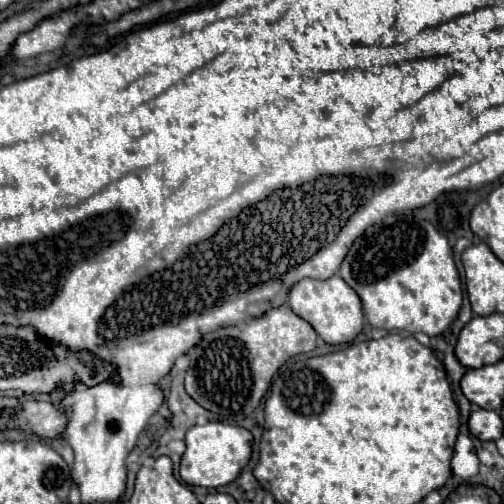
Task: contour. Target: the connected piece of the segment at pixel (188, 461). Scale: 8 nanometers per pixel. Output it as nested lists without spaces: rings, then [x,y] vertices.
[[[209,421],[207,425],[191,427],[185,435],[185,443],[187,451],[181,461],[181,479],[187,485],[199,485],[207,489],[229,485],[231,481],[235,481],[241,469],[249,463],[253,451],[253,435],[247,429],[219,421]]]

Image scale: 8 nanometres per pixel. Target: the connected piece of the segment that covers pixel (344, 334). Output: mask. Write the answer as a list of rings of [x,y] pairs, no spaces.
[[[339,275],[329,277],[327,281],[315,281],[315,279],[299,281],[299,285],[295,285],[289,293],[289,307],[301,319],[311,323],[313,329],[319,333],[319,337],[331,345],[351,343],[363,329],[361,299]]]

